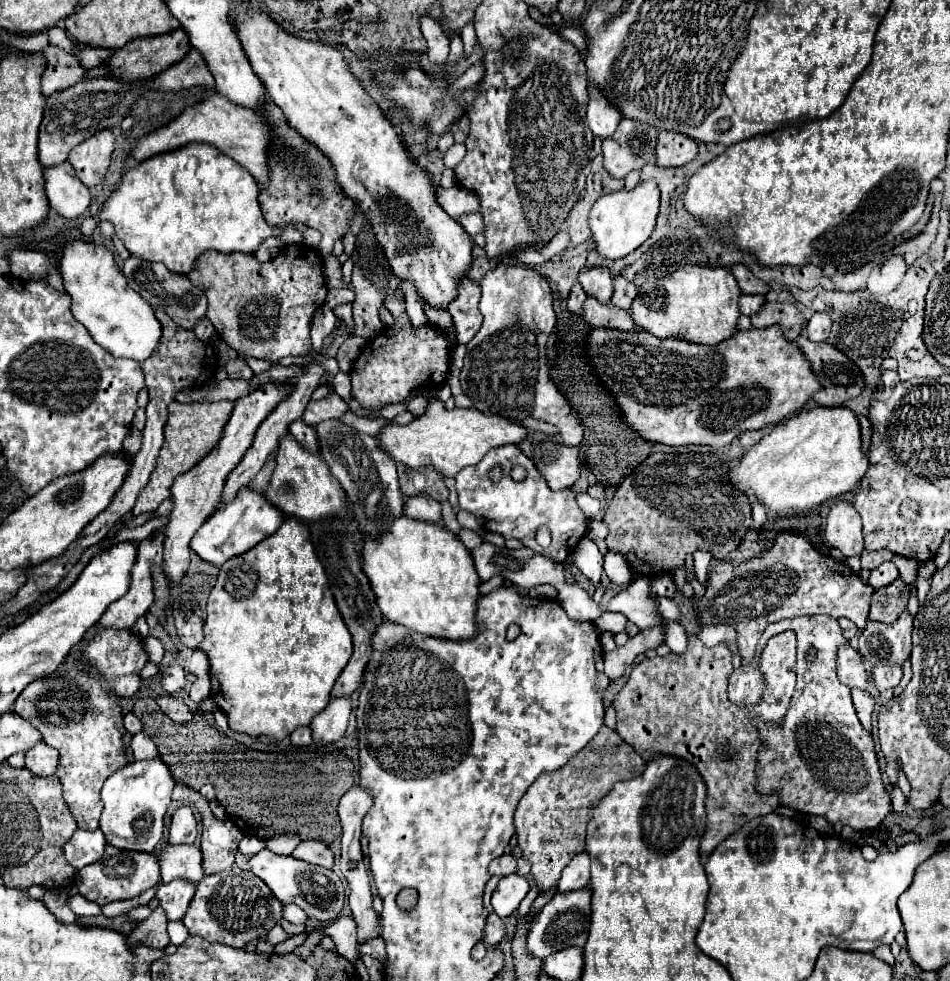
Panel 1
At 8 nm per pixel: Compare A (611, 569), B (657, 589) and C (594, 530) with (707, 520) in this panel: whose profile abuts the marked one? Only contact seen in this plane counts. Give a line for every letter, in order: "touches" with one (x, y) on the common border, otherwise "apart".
A: touches (622, 556)
B: touches (659, 573)
C: touches (607, 529)

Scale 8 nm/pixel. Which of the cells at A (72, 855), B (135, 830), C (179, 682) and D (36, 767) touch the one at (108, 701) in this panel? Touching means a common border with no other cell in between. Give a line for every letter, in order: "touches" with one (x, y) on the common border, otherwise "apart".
A: touches (87, 830)
B: touches (100, 791)
C: apart
D: touches (58, 754)

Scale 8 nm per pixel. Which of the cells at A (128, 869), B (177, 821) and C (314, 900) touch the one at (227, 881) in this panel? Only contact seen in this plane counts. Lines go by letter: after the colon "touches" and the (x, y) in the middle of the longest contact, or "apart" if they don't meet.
A: apart
B: apart
C: touches (268, 887)

